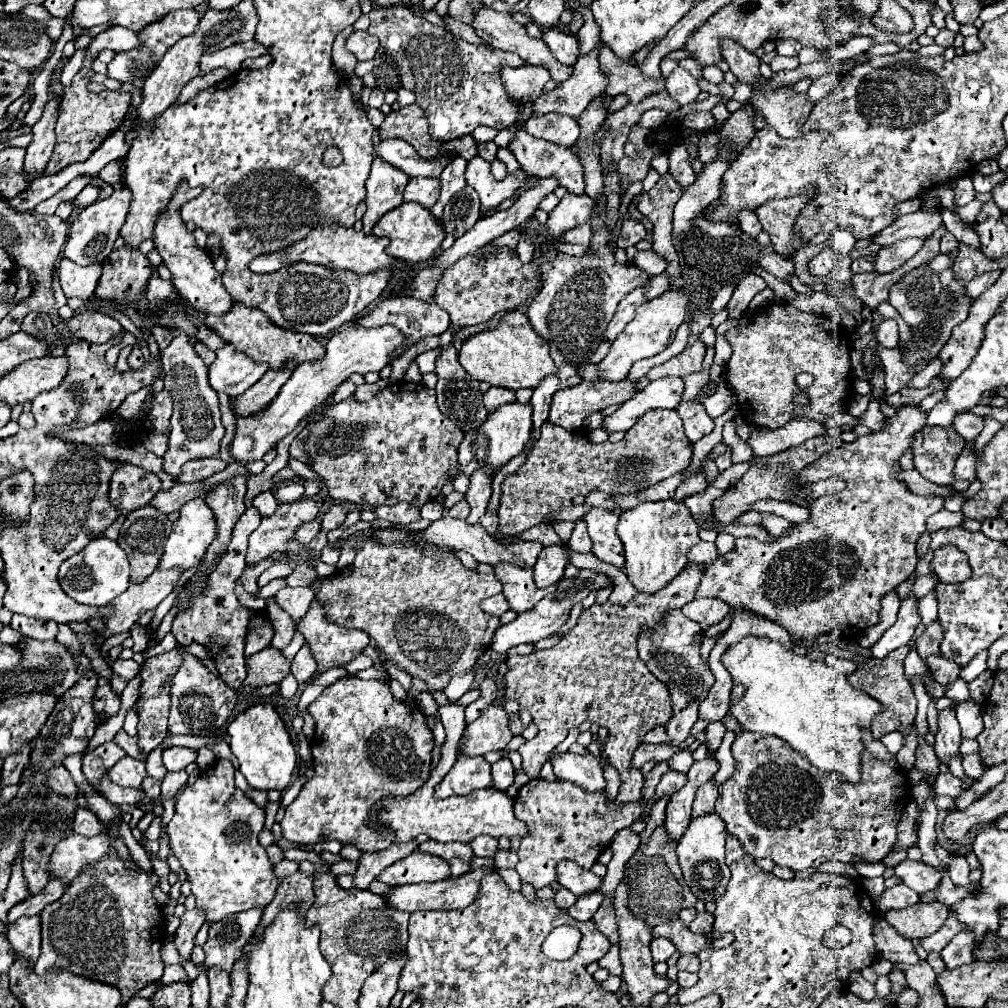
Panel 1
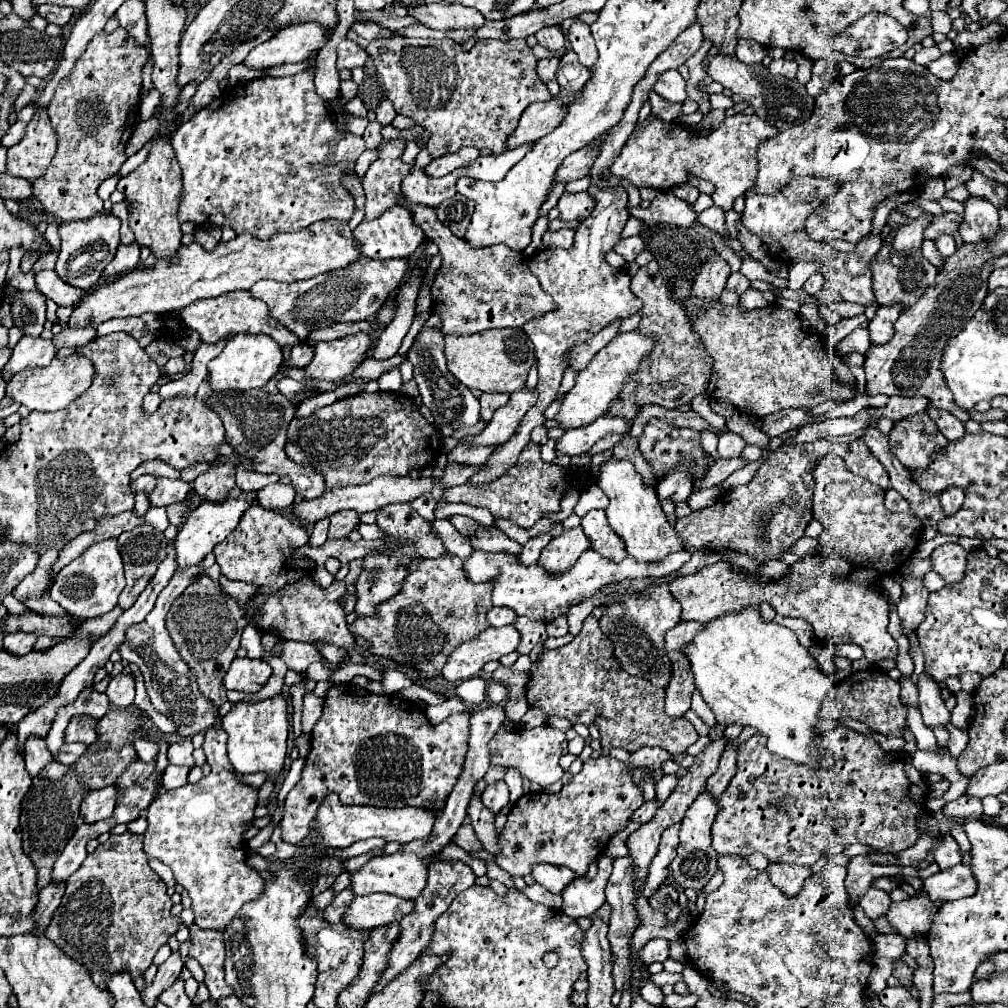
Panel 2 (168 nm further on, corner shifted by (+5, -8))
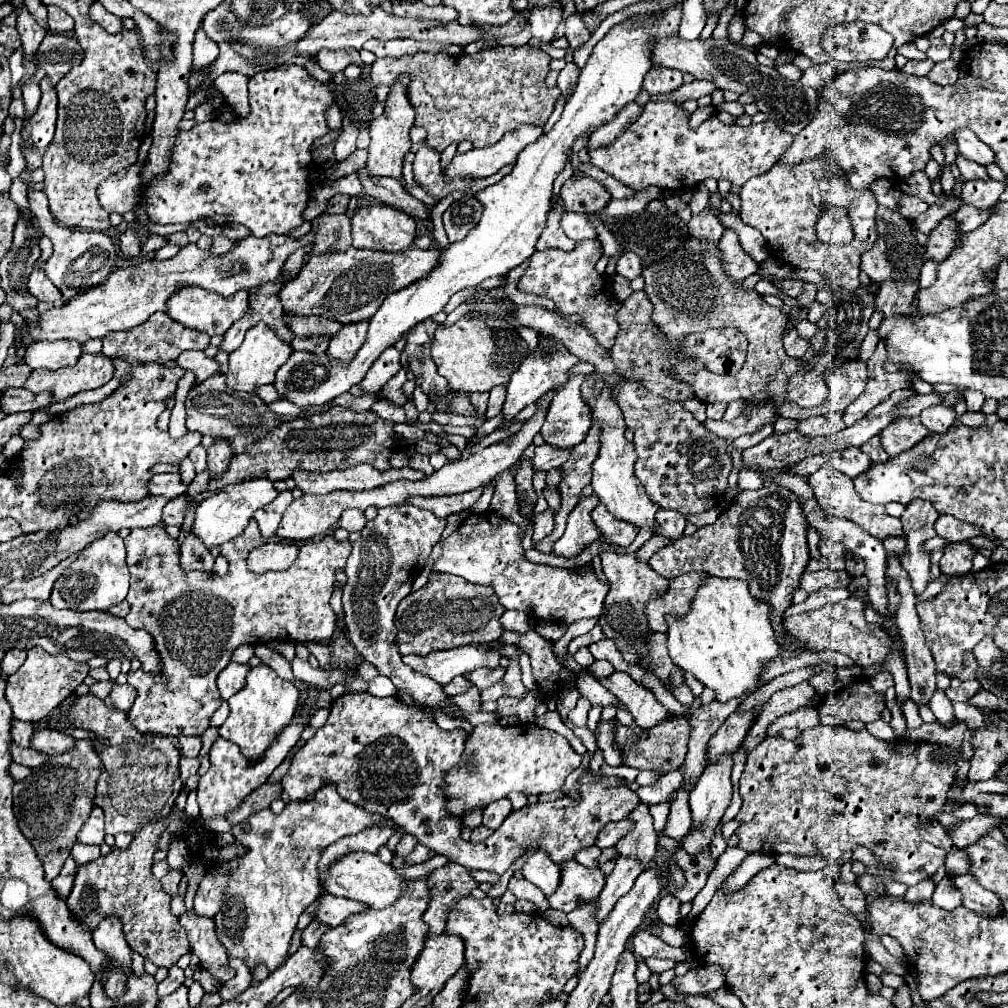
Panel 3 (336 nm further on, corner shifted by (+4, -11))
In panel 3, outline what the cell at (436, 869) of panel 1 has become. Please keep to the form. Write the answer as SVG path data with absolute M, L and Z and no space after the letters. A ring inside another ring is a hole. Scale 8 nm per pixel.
M348 852L340 860L330 864L324 880L320 880L320 886L332 896L356 900L374 910L382 910L382 908L394 904L394 900L406 888L404 880L394 872L394 868L390 864L384 864L384 862L380 862L380 858L376 854L366 854L366 852Z

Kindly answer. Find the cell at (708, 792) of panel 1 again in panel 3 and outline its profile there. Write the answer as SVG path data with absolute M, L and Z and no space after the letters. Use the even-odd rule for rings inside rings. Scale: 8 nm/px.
M804 681L798 686L792 686L792 688L784 688L780 692L776 692L760 710L758 710L758 716L756 716L756 722L754 726L750 728L746 740L744 740L744 746L748 748L748 752L752 752L758 742L762 742L766 738L766 732L768 732L768 726L788 714L788 712L794 712L798 708L802 708L804 704L810 702L810 698L816 694L814 686L810 686L808 681Z

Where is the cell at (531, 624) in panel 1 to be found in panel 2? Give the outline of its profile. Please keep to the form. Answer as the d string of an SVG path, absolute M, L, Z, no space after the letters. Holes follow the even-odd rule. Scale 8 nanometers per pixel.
M513 625L507 627L489 627L481 637L475 637L473 641L467 641L465 645L457 647L449 661L443 667L443 677L447 681L465 681L471 679L483 669L487 661L501 659L507 653L513 653L517 645L521 643L521 633Z

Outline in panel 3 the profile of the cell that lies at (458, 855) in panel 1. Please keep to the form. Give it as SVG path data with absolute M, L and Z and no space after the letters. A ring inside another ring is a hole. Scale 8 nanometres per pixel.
M448 862L428 876L428 888L432 898L428 910L424 912L424 922L428 924L430 934L438 934L446 928L448 912L458 904L460 898L470 896L470 892L478 888L478 882L472 878L468 868Z

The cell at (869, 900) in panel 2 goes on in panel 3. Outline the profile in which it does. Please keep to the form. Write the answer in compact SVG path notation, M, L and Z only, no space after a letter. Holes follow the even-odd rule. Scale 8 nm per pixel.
M846 860L840 866L840 876L834 882L834 892L840 898L842 906L846 906L850 912L864 912L866 910L866 900L864 900L864 892L856 886L854 882L854 874L850 870L852 862Z

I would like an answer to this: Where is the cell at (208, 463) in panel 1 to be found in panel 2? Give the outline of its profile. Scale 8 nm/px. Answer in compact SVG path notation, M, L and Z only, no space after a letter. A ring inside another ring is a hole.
M197 463L197 465L189 465L187 469L181 471L181 479L187 483L193 483L199 475L203 475L209 469L209 463Z

